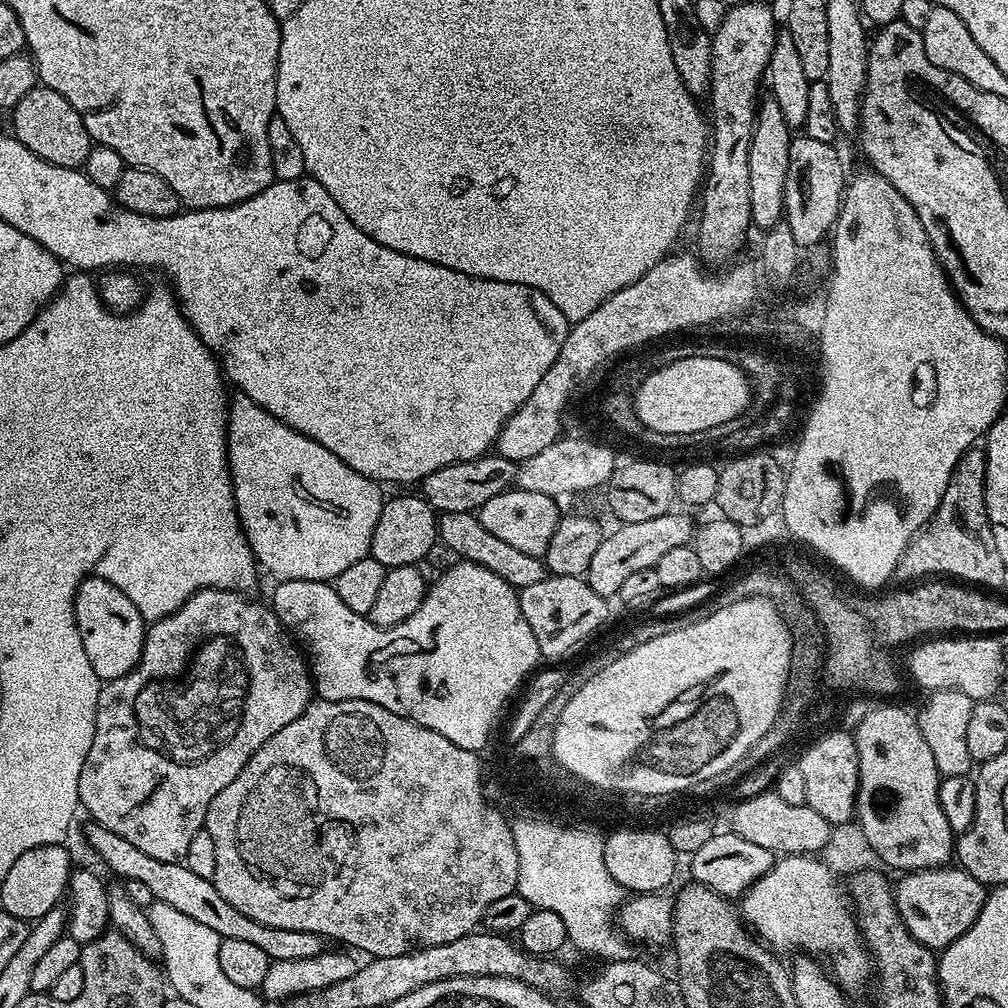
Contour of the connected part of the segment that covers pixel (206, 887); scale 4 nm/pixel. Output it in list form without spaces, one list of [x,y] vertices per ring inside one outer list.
[[[92,822],[88,828],[88,844],[96,851],[96,856],[113,872],[113,877],[121,881],[133,880],[147,885],[156,902],[166,906],[174,906],[181,914],[194,918],[194,922],[202,922],[202,926],[210,926],[219,934],[221,940],[226,938],[243,938],[245,942],[254,942],[254,946],[266,950],[269,958],[274,960],[289,960],[290,958],[314,958],[325,951],[325,937],[307,932],[306,930],[278,930],[274,926],[262,926],[252,918],[246,918],[240,910],[234,910],[222,894],[212,885],[211,880],[194,874],[182,862],[162,862],[158,858],[150,858],[150,854],[142,854],[138,846],[126,842],[114,830],[106,830],[101,824]]]

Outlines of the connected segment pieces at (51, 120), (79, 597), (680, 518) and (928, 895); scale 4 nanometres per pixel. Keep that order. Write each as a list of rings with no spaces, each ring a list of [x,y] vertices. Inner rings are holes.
[[[43,86],[31,88],[10,109],[10,116],[12,116],[11,135],[15,136],[18,142],[22,142],[22,146],[38,154],[38,158],[54,166],[83,169],[88,156],[92,153],[94,141],[89,136],[78,110],[74,110],[74,106],[70,106],[70,102],[62,98],[62,94]]]
[[[88,576],[76,591],[74,614],[78,634],[82,638],[82,650],[101,682],[126,674],[138,663],[144,645],[146,621],[134,602],[130,602],[130,598],[122,594],[116,584],[97,576]]]
[[[679,510],[670,511],[658,518],[650,518],[650,522],[621,523],[616,527],[620,528],[605,535],[602,546],[598,546],[598,551],[594,554],[586,573],[588,585],[594,590],[594,594],[605,598],[615,597],[622,582],[626,582],[630,574],[635,574],[638,570],[655,568],[662,554],[674,550],[674,546],[691,545],[694,540],[694,523],[692,524],[691,518],[683,516]]]
[[[962,867],[923,868],[920,872],[903,873],[899,878],[894,884],[898,914],[911,936],[930,949],[943,950],[962,938],[982,914],[985,881],[974,878]]]

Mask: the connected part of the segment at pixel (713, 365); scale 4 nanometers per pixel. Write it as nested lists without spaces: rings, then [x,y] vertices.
[[[695,354],[681,355],[680,360],[651,373],[634,392],[634,407],[638,418],[647,431],[658,431],[661,434],[692,434],[694,431],[706,431],[711,427],[721,426],[748,412],[748,403],[753,400],[752,386],[738,365]]]

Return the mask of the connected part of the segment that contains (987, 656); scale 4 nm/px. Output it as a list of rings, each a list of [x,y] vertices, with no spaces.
[[[972,634],[967,638],[928,638],[917,643],[916,648],[908,656],[908,672],[916,679],[920,688],[928,688],[929,693],[961,692],[971,700],[986,700],[997,695],[1000,688],[1000,679],[1004,676],[1004,648],[999,644],[999,639],[988,634]]]

